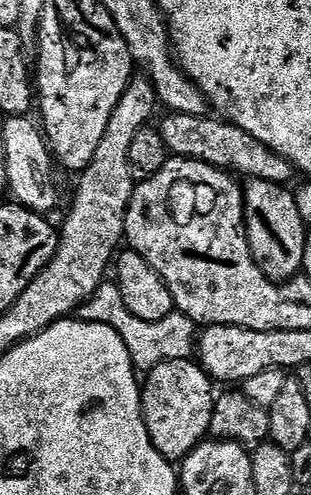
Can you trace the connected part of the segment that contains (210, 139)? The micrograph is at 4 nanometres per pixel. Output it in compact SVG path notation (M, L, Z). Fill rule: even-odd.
M170 112L159 122L161 138L173 157L183 157L191 161L202 161L204 165L213 165L216 169L234 171L238 169L242 178L255 181L270 181L276 185L288 186L295 174L295 167L283 155L267 147L238 127L230 125L224 119L213 115L196 117Z

